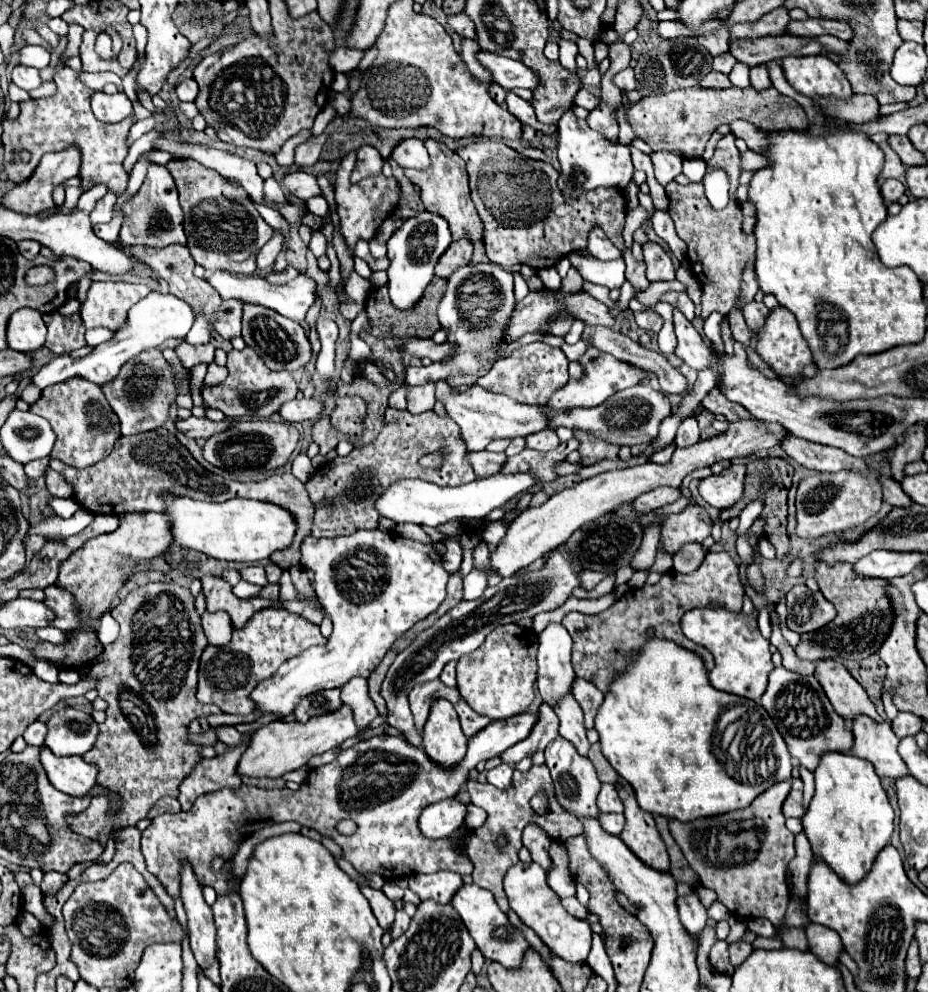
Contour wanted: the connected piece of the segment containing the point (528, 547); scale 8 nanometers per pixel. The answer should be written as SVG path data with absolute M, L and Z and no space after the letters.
M755 417L753 419L739 419L739 421L729 423L729 429L715 435L715 437L701 439L699 443L689 445L689 447L679 447L673 453L673 459L669 463L661 465L661 463L647 461L647 463L631 467L631 469L607 471L607 473L589 477L585 481L579 481L577 485L563 489L561 493L555 493L553 497L549 497L549 501L543 503L541 507L537 507L537 509L529 507L527 511L523 511L511 523L511 527L507 531L507 539L491 553L491 565L495 571L499 571L501 577L511 577L521 567L527 567L535 559L547 555L551 549L565 543L567 537L571 537L571 533L577 531L587 521L593 521L593 519L607 515L607 513L613 513L619 505L635 501L641 493L657 489L657 487L665 487L665 485L681 487L681 481L697 469L711 467L717 461L747 457L747 455L757 453L761 449L771 449L771 447L779 445L787 435L789 435L787 429L783 429L783 425L779 425L779 423L761 421Z

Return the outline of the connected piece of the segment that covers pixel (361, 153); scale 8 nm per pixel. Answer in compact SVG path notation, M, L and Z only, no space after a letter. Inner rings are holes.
M361 145L357 149L357 165L351 173L351 181L357 183L359 179L365 179L367 175L373 175L375 171L381 171L381 155L371 145Z

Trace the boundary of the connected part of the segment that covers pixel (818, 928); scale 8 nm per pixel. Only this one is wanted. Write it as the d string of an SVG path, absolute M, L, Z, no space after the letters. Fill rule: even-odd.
M809 923L807 925L807 939L809 939L809 949L819 959L825 959L829 965L835 965L835 967L839 965L839 955L845 951L845 947L843 947L837 931L833 931L825 925Z

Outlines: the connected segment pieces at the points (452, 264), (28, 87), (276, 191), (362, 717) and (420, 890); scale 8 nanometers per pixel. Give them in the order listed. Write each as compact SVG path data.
M467 237L453 241L447 251L439 257L437 265L435 265L435 275L447 279L447 275L451 275L451 271L455 271L455 267L461 267L463 263L469 263L473 255L473 245Z
M17 65L13 69L13 83L25 91L33 91L41 85L41 77L37 69L27 67L27 65Z
M267 179L265 181L265 203L269 203L269 207L273 207L273 209L277 205L285 205L287 203L277 179Z
M353 677L347 685L341 687L341 699L345 705L351 707L353 711L353 719L355 725L365 729L375 717L377 717L377 709L375 703L369 697L369 687L367 687L367 679L363 677Z
M437 871L431 875L411 875L409 877L409 889L413 893L417 893L421 901L433 899L441 905L449 903L461 885L463 885L461 877L457 873L449 873L449 871Z

